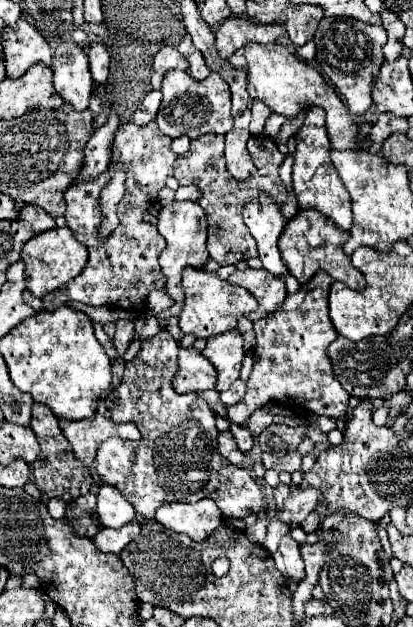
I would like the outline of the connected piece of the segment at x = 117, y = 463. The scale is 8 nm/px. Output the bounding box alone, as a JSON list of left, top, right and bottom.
[96,330,264,518]

